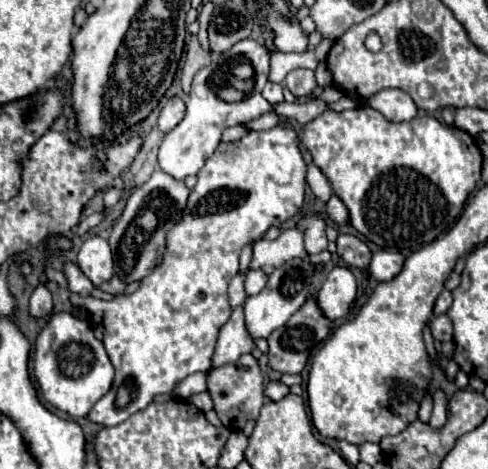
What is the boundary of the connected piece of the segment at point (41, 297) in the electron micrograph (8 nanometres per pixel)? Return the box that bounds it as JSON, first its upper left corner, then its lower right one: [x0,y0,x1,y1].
[30,280,52,316]

